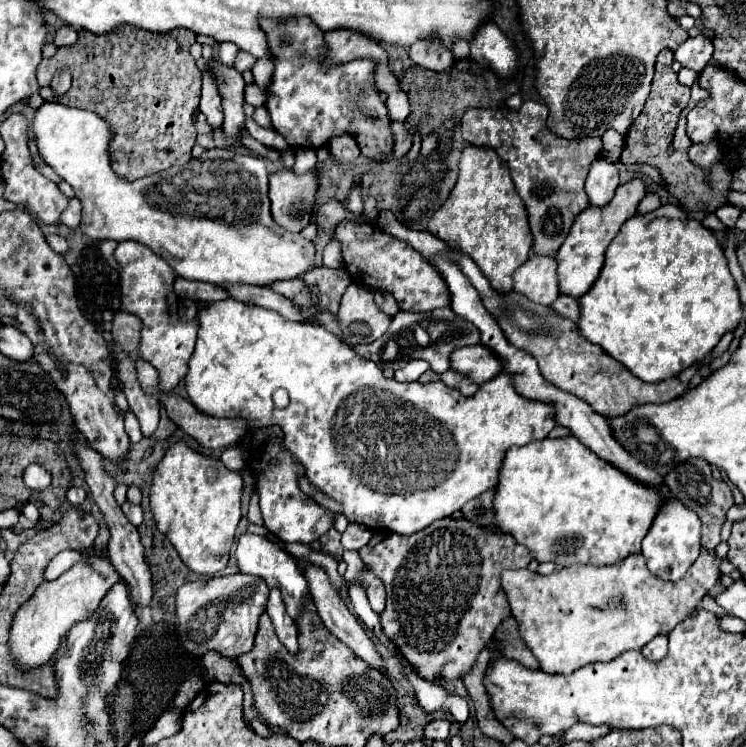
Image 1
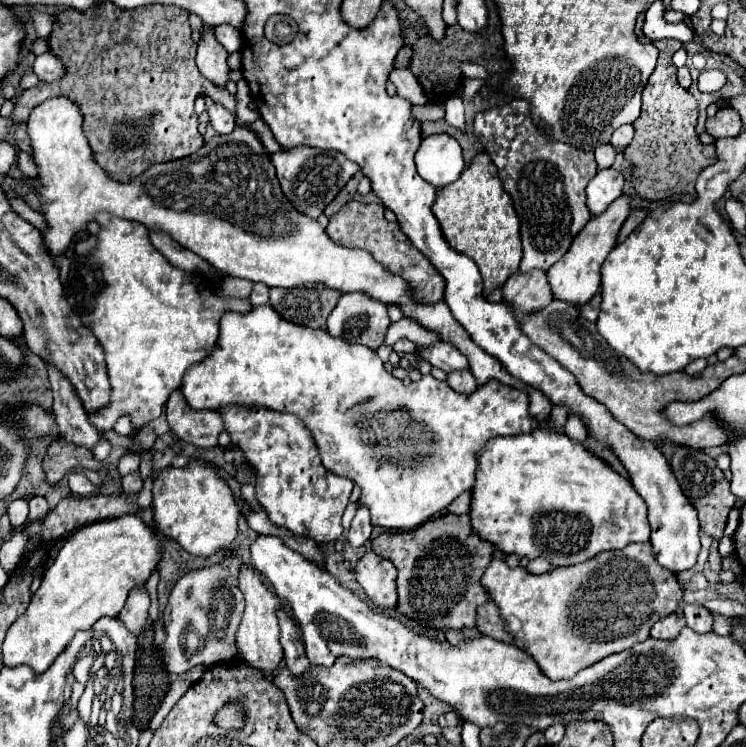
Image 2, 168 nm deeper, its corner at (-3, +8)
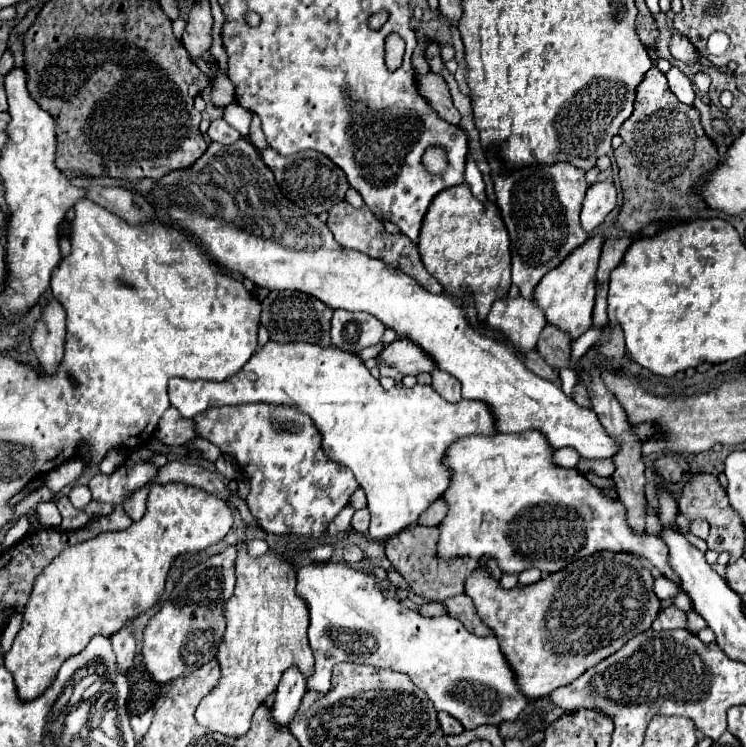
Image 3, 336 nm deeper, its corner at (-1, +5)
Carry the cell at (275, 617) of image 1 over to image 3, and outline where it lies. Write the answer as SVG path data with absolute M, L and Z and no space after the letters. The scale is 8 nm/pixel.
M288 667L276 689L276 701L272 705L272 717L280 727L286 727L290 723L304 693L306 677L298 671L298 667Z

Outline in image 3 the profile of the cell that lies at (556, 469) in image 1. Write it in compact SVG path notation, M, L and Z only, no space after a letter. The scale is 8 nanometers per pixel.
M540 431L498 433L492 437L470 435L454 443L446 451L446 465L452 469L452 483L446 489L446 503L450 507L446 519L440 523L438 555L440 557L496 557L502 571L520 573L538 567L542 573L556 573L576 559L590 557L598 551L630 551L648 559L668 579L680 583L668 565L668 549L660 537L636 533L626 519L626 507L620 499L610 499L594 487L578 469L566 469L554 463L554 449L546 443Z

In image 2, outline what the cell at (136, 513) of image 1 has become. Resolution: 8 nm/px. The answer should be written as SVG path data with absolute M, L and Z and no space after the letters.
M132 472L132 474L126 474L120 478L120 484L122 484L122 490L124 492L138 492L142 488L142 476L140 472Z

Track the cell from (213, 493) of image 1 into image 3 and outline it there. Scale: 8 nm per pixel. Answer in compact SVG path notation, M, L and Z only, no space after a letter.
M184 483L152 485L146 515L132 523L126 531L106 531L90 541L66 547L34 581L30 601L24 609L22 629L10 651L4 655L4 667L14 675L18 695L34 699L52 683L64 659L80 653L94 635L116 633L126 619L138 617L150 609L164 593L166 573L176 555L186 551L202 551L226 537L232 527L232 509L222 499Z

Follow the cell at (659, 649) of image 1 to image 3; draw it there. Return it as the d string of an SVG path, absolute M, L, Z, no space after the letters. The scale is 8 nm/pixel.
M666 607L660 611L656 621L652 623L654 631L668 631L668 629L684 629L686 627L686 613L678 607Z

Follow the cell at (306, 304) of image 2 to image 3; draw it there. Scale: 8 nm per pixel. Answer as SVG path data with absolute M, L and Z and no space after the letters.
M270 291L262 301L262 325L268 329L270 339L278 343L308 341L318 345L330 345L330 319L332 309L300 291Z

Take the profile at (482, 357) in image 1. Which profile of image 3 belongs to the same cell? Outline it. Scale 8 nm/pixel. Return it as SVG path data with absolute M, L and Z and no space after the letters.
M394 341L378 357L380 375L392 377L396 383L406 375L432 373L436 369L434 359L412 341Z

